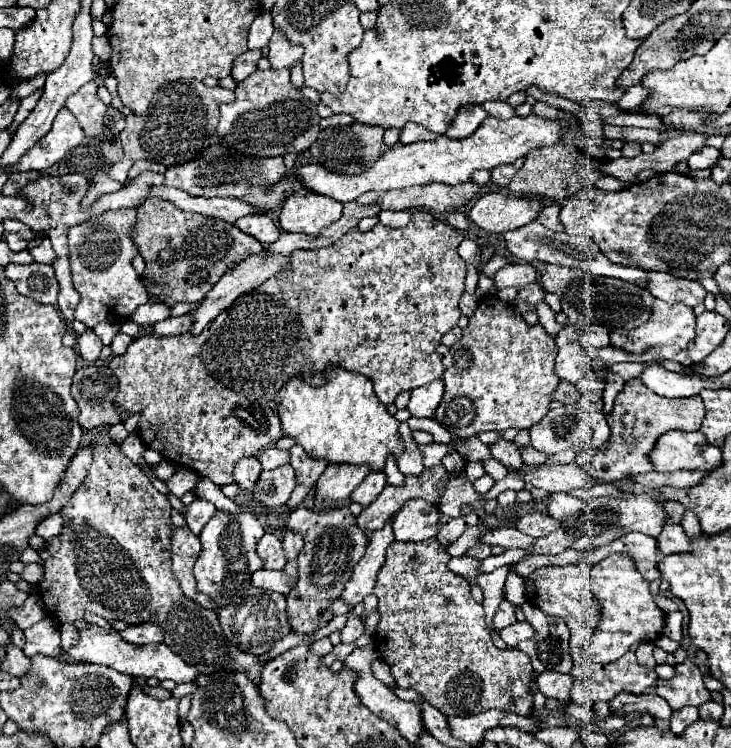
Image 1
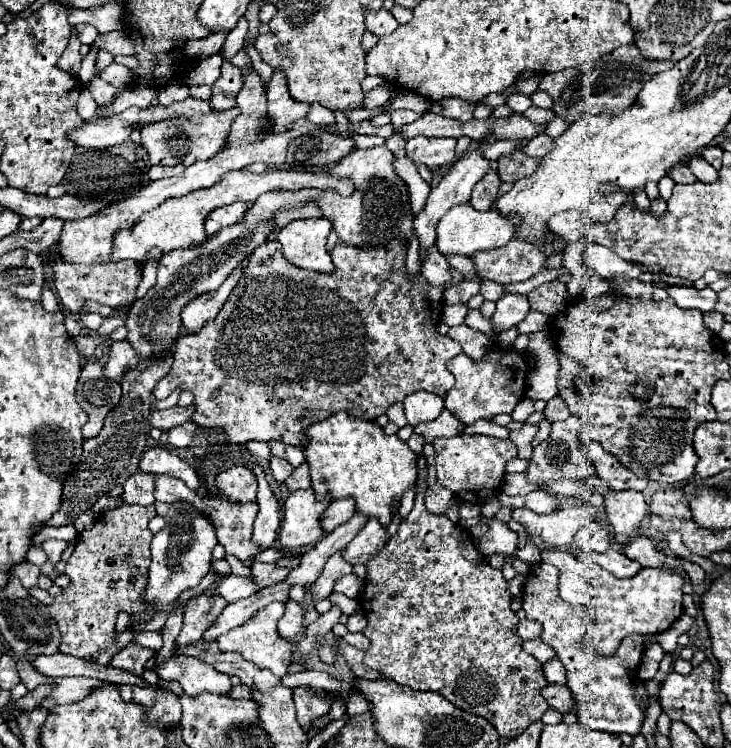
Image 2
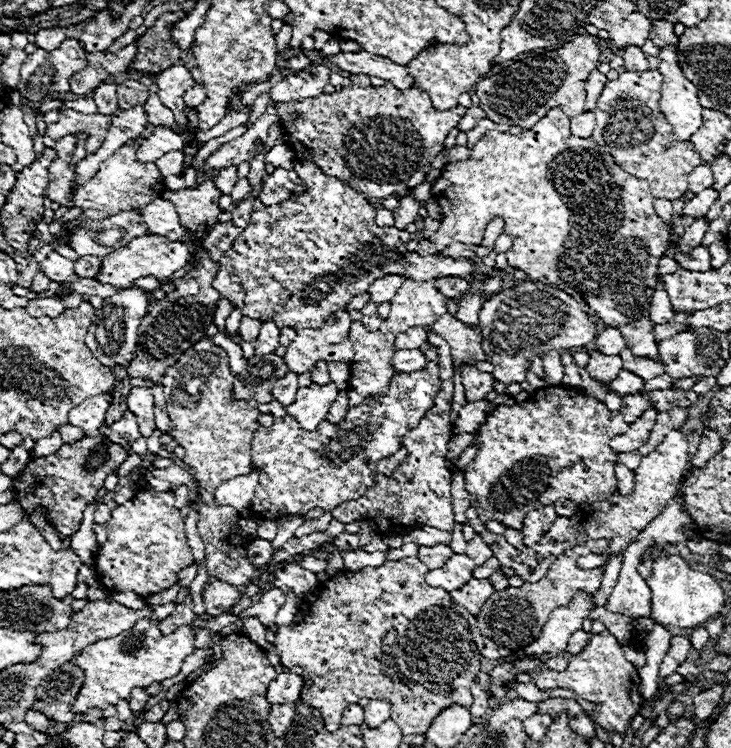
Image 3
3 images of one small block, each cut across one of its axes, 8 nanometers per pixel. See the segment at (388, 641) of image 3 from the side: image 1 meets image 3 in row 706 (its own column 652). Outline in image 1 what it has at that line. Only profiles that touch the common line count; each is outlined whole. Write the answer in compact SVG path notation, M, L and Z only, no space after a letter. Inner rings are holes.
M656 300L652 316L646 324L630 330L610 332L610 344L626 352L644 352L654 344L680 344L686 348L692 342L696 316L686 304L666 304ZM628 380L622 388L622 392L614 400L614 410L608 416L608 426L610 426L610 440L608 448L596 456L590 458L586 464L586 472L592 480L596 482L618 482L630 474L642 474L652 470L652 462L648 460L648 452L654 448L656 440L668 432L668 430L700 430L704 418L704 404L700 396L692 398L664 398L644 384L640 380Z

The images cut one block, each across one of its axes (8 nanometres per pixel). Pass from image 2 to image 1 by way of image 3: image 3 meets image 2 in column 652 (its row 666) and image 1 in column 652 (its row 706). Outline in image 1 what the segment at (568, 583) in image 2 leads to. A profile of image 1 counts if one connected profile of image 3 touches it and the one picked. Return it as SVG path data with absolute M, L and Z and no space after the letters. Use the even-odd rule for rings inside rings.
M612 554L598 562L590 576L590 588L596 592L602 616L596 634L582 648L584 658L598 664L608 664L628 652L632 644L654 642L662 634L664 612L656 606L654 596L650 592L650 584L640 576L628 556Z

